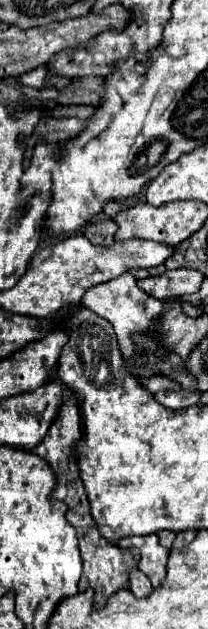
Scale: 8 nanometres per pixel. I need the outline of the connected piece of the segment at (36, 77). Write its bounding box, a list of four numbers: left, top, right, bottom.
[20,66,48,88]

